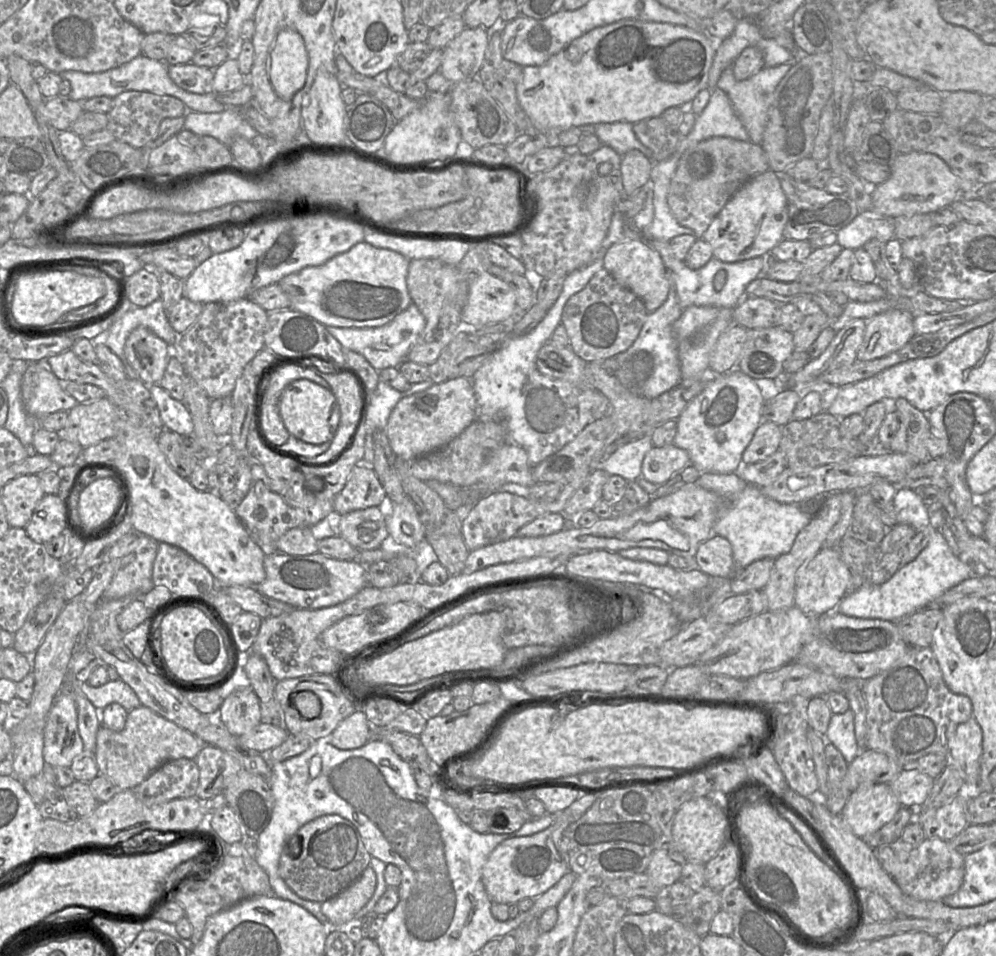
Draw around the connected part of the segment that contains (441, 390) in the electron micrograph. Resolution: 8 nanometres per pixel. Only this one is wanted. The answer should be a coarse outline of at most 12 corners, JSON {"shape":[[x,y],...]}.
{"shape":[[471,379],[401,399],[386,434],[409,461],[477,419]]}

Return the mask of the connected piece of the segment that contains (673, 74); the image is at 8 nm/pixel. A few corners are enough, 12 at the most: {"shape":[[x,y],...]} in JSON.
{"shape":[[620,20],[541,66],[537,132],[635,124],[709,88],[720,42]]}

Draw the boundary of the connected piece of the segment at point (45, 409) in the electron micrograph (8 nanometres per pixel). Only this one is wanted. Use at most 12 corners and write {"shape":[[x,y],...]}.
{"shape":[[44,362],[21,382],[26,411],[43,417],[79,404]]}

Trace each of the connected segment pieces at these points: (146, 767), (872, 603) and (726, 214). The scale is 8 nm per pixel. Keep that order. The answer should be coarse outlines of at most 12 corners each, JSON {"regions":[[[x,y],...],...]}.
{"regions":[[[140,705],[100,726],[99,774],[133,790],[164,762],[195,759],[192,733]],[[938,531],[884,584],[866,581],[835,611],[898,622],[976,576]],[[780,175],[752,177],[703,234],[726,263],[784,239]]]}

